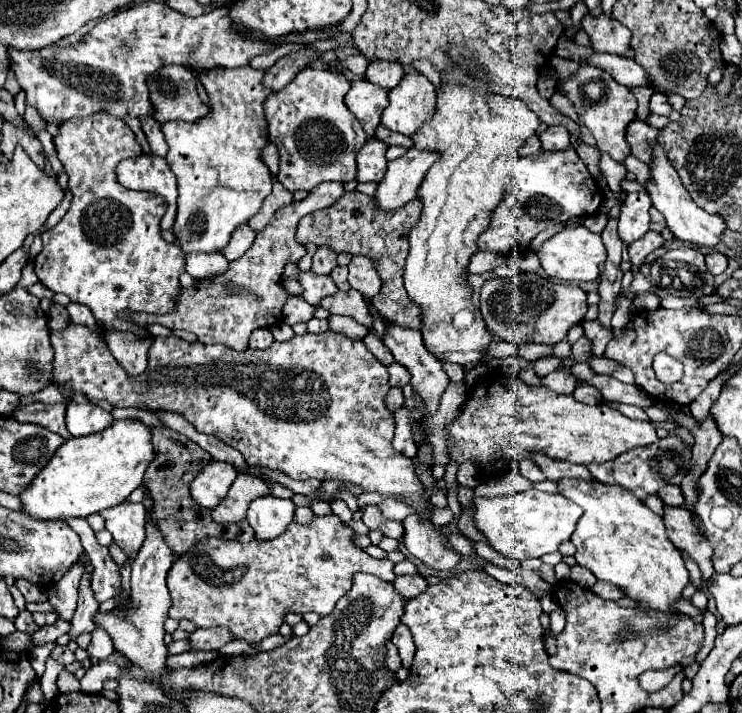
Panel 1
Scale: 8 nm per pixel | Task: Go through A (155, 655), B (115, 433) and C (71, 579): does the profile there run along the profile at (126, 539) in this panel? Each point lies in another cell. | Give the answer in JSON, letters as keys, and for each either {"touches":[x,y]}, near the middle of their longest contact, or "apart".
{"A":{"touches":[145,533]},"B":{"touches":[112,507]},"C":"apart"}

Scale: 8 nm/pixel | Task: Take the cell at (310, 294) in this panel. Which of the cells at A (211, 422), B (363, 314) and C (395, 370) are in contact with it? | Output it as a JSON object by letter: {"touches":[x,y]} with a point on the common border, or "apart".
{"A":"apart","B":{"touches":[327,296]},"C":"apart"}

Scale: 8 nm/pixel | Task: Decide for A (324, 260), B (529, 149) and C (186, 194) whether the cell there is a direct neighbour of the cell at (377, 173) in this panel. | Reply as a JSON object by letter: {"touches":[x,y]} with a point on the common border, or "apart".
{"A":"apart","B":"apart","C":"apart"}

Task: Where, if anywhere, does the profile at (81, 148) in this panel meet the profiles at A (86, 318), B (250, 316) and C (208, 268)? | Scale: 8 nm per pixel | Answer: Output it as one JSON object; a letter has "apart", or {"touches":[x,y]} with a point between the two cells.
{"A":{"touches":[87,307]},"B":{"touches":[147,313]},"C":{"touches":[185,262]}}

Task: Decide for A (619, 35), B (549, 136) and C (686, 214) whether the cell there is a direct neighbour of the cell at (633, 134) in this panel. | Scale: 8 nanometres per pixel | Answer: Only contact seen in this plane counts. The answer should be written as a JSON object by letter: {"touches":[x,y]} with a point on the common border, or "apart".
{"A":"apart","B":"apart","C":{"touches":[651,151]}}

